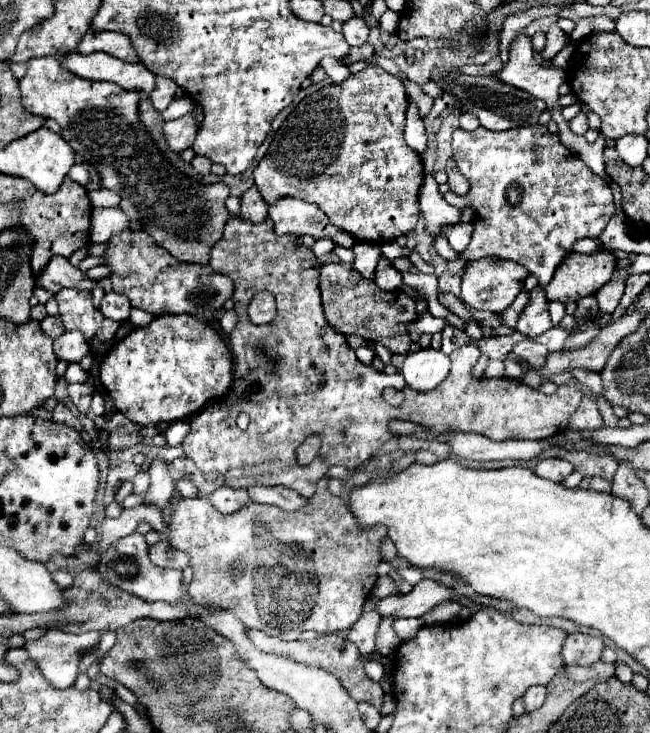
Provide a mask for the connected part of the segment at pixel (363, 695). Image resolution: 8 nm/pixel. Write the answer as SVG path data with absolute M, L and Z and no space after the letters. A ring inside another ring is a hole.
M246 628L246 634L248 638L252 640L252 644L262 650L262 652L268 652L268 654L278 654L278 656L286 656L290 660L296 660L296 662L302 662L302 664L308 664L308 666L316 666L316 668L322 668L334 676L338 676L340 684L346 688L346 692L358 700L358 702L368 702L372 706L382 706L384 702L384 692L380 688L378 682L370 680L364 672L364 660L360 658L360 652L358 648L354 648L354 644L346 638L342 638L340 634L330 634L330 636L318 636L316 640L308 640L308 642L286 642L286 640L280 640L276 636L268 636L260 630L254 630L254 628Z

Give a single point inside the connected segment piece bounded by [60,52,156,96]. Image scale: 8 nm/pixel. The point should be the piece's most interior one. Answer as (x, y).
(130, 75)

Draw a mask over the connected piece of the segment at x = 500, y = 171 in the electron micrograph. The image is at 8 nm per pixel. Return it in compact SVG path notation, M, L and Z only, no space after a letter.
M534 124L524 128L512 128L504 132L490 132L486 128L478 128L474 132L456 130L454 132L454 160L458 170L470 180L470 192L458 196L448 191L444 198L448 204L458 208L474 206L474 234L468 248L460 254L460 260L448 262L448 270L462 276L462 264L480 260L486 256L500 256L502 260L514 260L522 264L530 274L534 274L542 288L552 280L554 270L564 260L564 256L572 250L572 244L578 238L598 238L606 228L610 216L614 214L614 198L610 184L594 174L574 152L558 140L558 136L550 134L546 126Z

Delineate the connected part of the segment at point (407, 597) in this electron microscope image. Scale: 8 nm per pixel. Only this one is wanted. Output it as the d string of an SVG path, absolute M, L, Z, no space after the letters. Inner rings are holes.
M424 578L412 588L410 594L388 596L378 600L378 612L382 616L394 616L394 618L412 618L412 616L418 618L430 612L434 606L454 600L458 600L458 594L452 588L438 584L430 578Z

